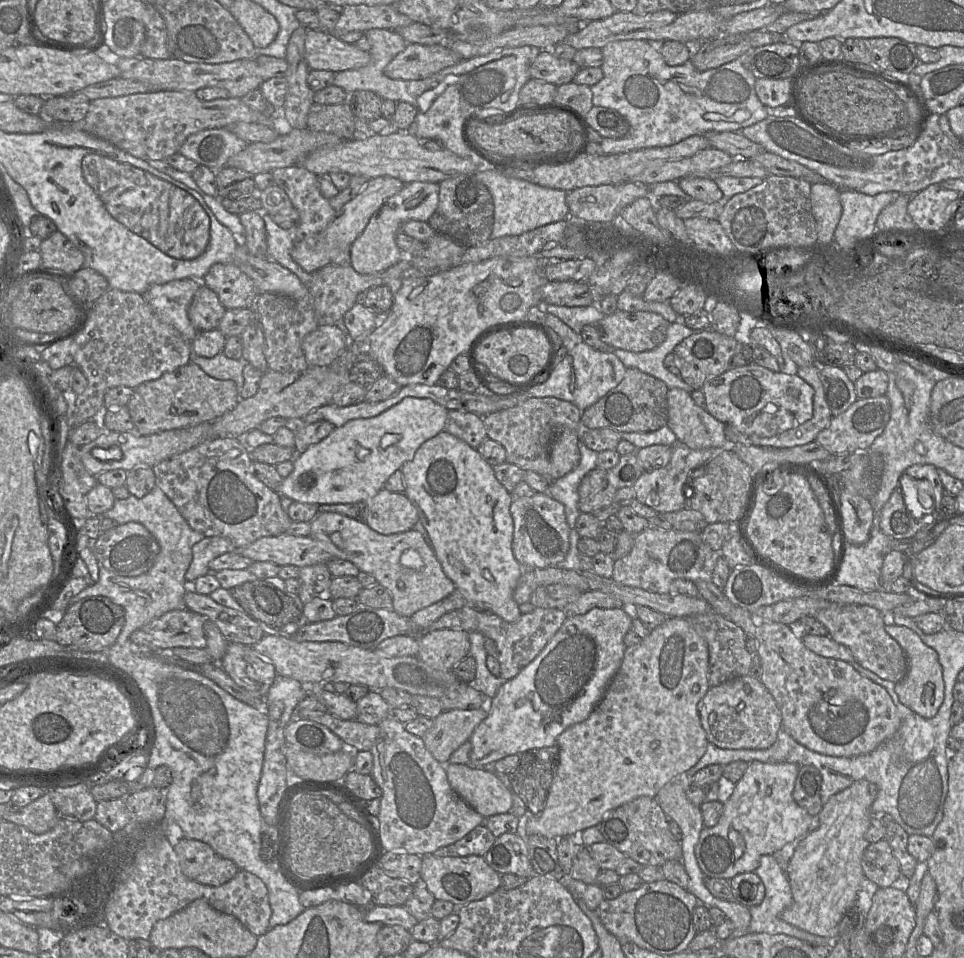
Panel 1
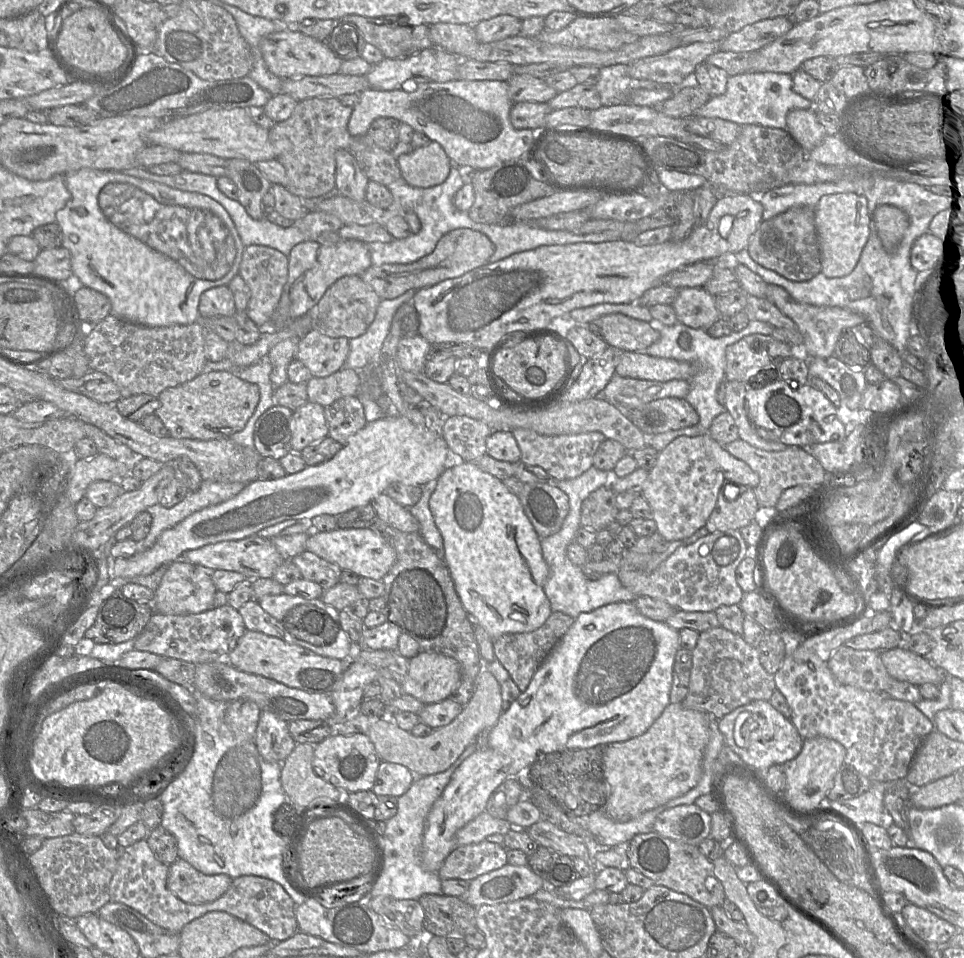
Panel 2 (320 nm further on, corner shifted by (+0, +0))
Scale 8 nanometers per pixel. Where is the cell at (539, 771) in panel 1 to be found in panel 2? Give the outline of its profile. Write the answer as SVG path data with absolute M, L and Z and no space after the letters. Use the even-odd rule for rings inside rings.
M606 746L539 753L539 758L530 767L530 777L569 817L587 816L599 810L607 799L607 786L603 777L603 756Z

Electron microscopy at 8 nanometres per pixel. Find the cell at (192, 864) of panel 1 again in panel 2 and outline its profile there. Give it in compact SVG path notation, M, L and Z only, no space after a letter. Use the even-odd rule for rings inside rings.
M180 857L169 865L167 888L186 903L212 902L227 891L231 882L227 874L204 874Z

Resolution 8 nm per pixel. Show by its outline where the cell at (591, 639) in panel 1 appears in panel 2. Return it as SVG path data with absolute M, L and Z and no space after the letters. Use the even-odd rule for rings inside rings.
M615 602L599 607L591 612L581 613L568 629L561 640L556 644L541 666L534 674L529 686L519 697L502 712L497 723L490 728L488 733L488 747L477 749L472 753L452 774L449 783L441 796L434 802L425 821L421 857L422 867L428 872L438 873L447 856L457 847L456 833L468 822L482 812L486 811L487 802L492 793L508 778L515 778L519 772L530 768L539 758L539 753L551 753L559 750L590 748L597 745L609 745L615 742L624 742L645 733L655 720L670 704L670 691L673 681L673 665L675 655L681 648L679 631L668 626L665 622L658 622L643 616L633 602Z

